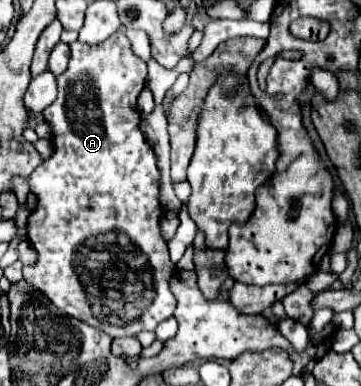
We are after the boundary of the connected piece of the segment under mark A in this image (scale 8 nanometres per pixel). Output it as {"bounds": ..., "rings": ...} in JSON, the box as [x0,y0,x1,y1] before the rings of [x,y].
{"bounds":[24,30,176,338],"rings":[[[124,30],[114,32],[102,44],[90,46],[90,44],[74,42],[70,48],[72,48],[72,56],[70,56],[68,70],[58,78],[58,98],[42,112],[44,118],[52,124],[54,154],[50,156],[50,160],[42,162],[32,172],[32,176],[28,178],[30,190],[38,196],[38,206],[30,214],[30,222],[28,222],[28,240],[38,250],[38,262],[34,266],[24,266],[24,278],[26,278],[26,282],[30,286],[34,286],[42,294],[46,294],[50,298],[50,302],[56,308],[60,308],[62,312],[66,312],[68,316],[74,316],[74,318],[78,318],[78,320],[82,320],[82,322],[106,332],[112,338],[138,336],[142,330],[154,330],[162,320],[170,318],[174,314],[174,308],[176,308],[176,298],[174,298],[174,294],[168,288],[170,278],[176,272],[176,266],[170,262],[166,242],[160,236],[162,204],[160,204],[160,192],[158,192],[158,186],[160,186],[158,160],[156,160],[156,154],[154,154],[152,146],[146,142],[146,138],[144,138],[144,134],[140,130],[140,112],[136,112],[136,98],[138,98],[140,90],[146,86],[148,70],[146,70],[146,62],[132,52],[130,40],[126,38]]]}

